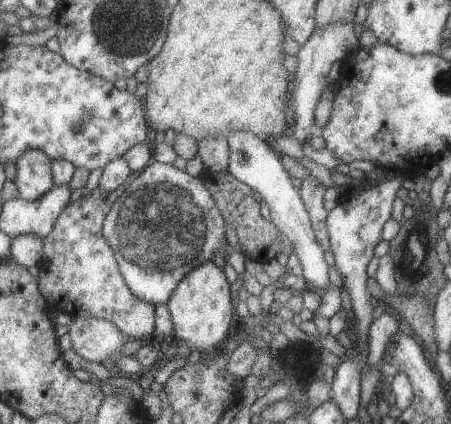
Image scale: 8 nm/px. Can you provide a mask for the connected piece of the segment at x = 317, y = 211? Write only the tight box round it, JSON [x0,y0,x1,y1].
[299,175,330,251]

